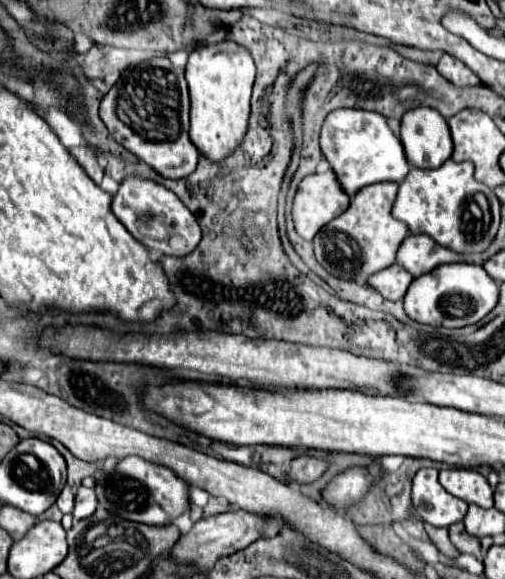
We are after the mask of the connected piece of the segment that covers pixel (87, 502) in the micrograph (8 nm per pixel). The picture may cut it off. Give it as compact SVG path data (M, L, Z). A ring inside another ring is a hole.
M80 486L76 490L76 506L74 506L74 520L84 520L84 518L90 518L94 512L96 512L96 494L92 488L84 488Z

